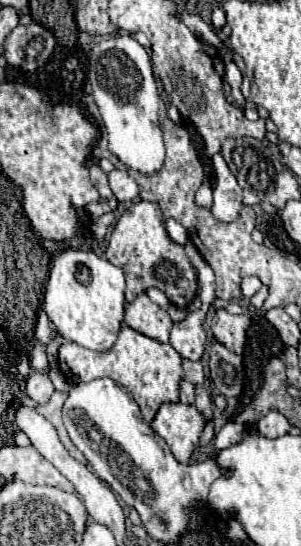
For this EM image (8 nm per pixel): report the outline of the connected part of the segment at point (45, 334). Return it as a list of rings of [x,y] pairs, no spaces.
[[[43,309],[37,313],[37,324],[35,327],[35,338],[40,340],[44,347],[47,347],[51,341],[51,331],[49,328],[49,319]]]

